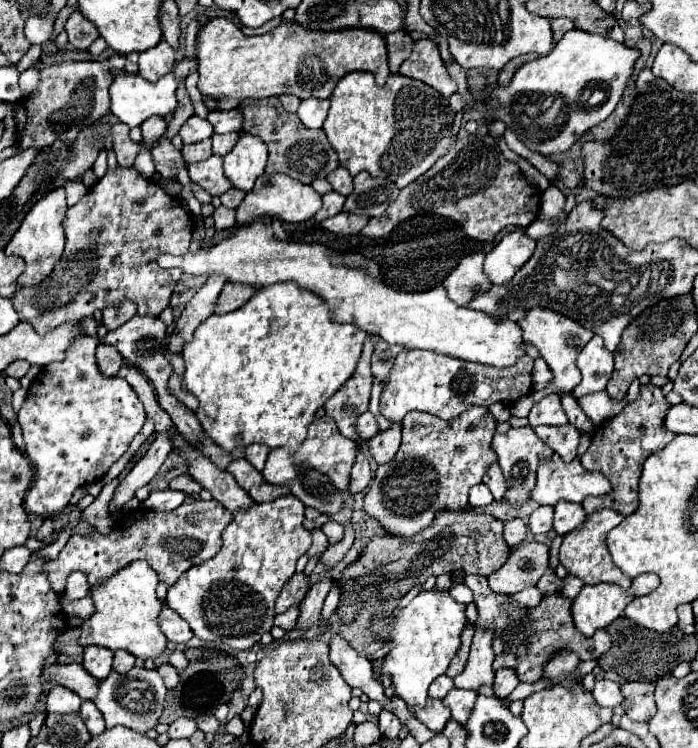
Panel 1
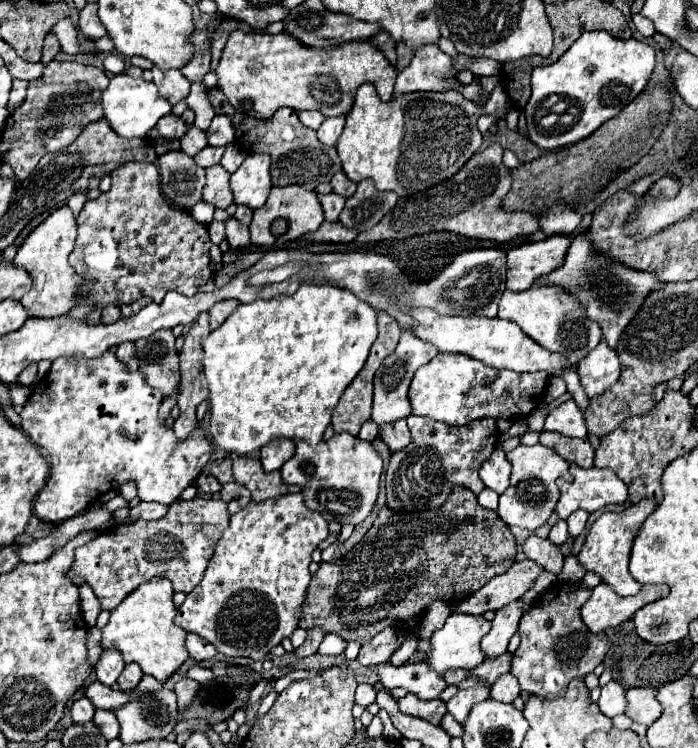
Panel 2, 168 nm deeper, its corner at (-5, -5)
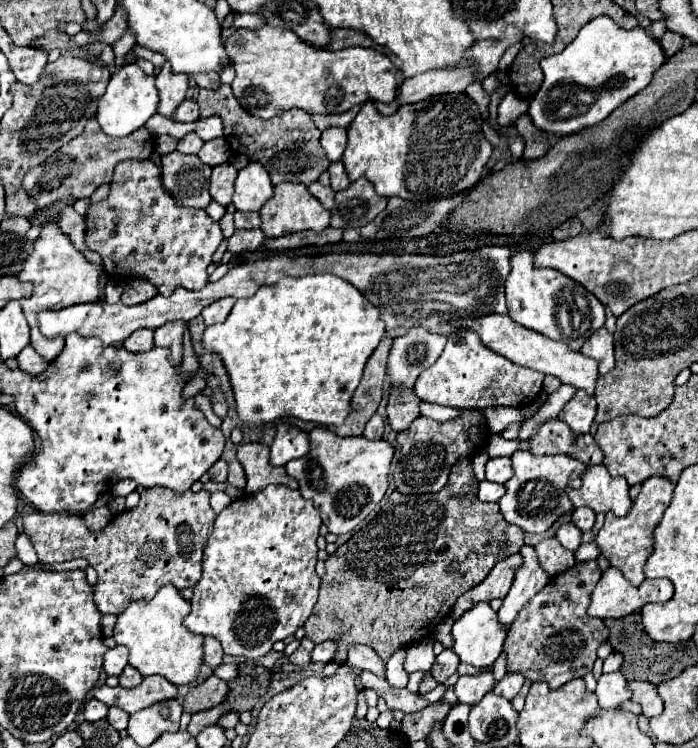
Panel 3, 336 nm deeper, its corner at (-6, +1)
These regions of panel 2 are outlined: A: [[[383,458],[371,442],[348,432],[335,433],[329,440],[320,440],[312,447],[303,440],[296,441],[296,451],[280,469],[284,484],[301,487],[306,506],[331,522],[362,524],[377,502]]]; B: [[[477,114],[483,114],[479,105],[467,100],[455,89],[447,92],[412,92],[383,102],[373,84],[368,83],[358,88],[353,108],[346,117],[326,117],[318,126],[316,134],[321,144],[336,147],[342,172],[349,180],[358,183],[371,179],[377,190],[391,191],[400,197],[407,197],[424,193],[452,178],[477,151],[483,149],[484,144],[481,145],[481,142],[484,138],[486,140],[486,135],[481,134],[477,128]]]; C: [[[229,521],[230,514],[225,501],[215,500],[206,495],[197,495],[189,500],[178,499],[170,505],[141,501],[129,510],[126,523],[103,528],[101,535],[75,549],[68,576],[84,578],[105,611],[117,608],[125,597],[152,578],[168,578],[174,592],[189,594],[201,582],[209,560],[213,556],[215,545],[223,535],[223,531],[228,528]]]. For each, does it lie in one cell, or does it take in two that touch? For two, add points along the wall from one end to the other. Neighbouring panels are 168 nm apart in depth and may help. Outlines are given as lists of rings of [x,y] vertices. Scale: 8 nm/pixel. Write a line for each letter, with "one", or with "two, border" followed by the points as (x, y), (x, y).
A: one
B: two, border (346, 117), (342, 131), (337, 138), (336, 146)
C: two, border (168, 505), (166, 511), (158, 519), (147, 520), (139, 518), (126, 523)

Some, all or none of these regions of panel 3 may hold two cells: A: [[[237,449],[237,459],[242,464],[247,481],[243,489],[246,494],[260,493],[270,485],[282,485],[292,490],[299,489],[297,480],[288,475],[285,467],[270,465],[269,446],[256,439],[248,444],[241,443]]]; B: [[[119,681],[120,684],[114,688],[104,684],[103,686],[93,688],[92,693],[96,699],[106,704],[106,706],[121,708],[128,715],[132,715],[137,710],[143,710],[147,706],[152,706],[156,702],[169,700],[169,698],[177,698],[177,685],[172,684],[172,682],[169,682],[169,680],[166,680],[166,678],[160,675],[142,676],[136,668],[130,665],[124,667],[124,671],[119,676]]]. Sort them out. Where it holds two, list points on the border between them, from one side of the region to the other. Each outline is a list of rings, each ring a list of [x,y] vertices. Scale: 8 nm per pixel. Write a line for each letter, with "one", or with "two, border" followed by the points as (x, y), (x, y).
A: one
B: two, border (143, 676), (141, 681), (133, 687), (118, 685)

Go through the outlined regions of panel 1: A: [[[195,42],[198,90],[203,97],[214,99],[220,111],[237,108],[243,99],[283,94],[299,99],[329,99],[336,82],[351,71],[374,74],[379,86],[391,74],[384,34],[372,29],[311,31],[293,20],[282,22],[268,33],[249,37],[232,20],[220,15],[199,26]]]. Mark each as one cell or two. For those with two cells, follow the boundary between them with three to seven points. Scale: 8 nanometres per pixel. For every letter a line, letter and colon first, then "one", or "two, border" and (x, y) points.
A: one

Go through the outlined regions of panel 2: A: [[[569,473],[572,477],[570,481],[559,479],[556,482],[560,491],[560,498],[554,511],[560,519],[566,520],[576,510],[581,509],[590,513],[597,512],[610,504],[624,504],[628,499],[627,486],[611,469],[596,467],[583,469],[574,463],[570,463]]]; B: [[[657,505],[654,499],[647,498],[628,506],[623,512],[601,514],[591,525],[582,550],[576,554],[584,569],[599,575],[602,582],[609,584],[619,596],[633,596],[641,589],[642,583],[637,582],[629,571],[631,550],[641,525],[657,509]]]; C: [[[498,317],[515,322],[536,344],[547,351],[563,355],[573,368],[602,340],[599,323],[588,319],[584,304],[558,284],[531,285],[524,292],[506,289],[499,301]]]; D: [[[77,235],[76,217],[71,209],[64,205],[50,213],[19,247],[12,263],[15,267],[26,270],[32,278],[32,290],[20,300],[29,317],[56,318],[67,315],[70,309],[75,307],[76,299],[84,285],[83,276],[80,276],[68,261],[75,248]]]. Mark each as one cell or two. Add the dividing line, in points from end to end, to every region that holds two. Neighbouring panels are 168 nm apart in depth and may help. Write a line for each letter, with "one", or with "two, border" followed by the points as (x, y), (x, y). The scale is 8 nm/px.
A: one
B: one
C: one
D: one

